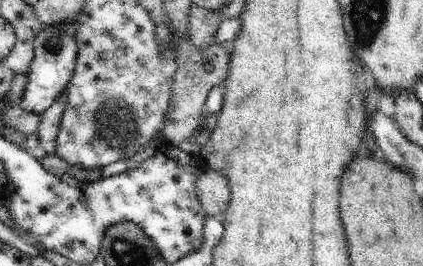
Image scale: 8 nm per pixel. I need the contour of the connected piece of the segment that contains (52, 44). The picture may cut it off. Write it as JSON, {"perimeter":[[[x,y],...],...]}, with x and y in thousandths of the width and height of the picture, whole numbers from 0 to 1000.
{"perimeter":[[[187,79],[142,102],[106,102],[85,135],[80,214],[64,267],[64,323],[45,398],[64,421],[95,436],[128,387],[128,376],[158,327],[180,237],[182,162],[177,124]]]}

